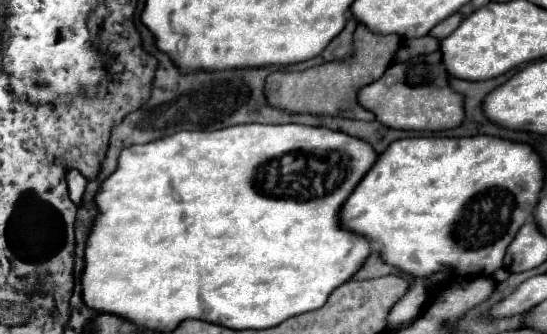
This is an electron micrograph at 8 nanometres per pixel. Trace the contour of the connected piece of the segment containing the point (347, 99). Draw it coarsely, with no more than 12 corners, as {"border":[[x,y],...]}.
{"border":[[354,31],[354,57],[274,71],[270,107],[372,121],[356,95],[390,67],[398,35]]}

